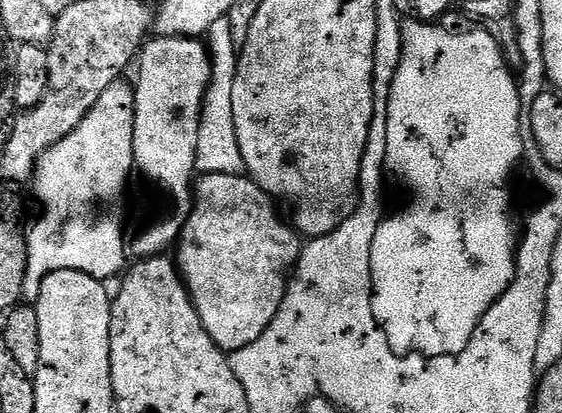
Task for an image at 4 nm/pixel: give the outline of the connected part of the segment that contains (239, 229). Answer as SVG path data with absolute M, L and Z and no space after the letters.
M200 174L194 180L194 191L195 208L191 216L186 216L177 240L179 274L187 284L187 291L211 340L225 353L245 349L245 345L253 345L253 341L257 341L257 337L269 329L273 317L277 317L277 309L281 309L288 276L301 254L300 232L279 216L280 208L275 200L246 174Z

